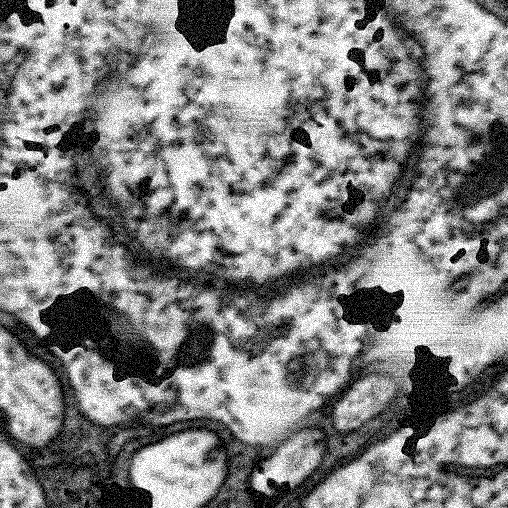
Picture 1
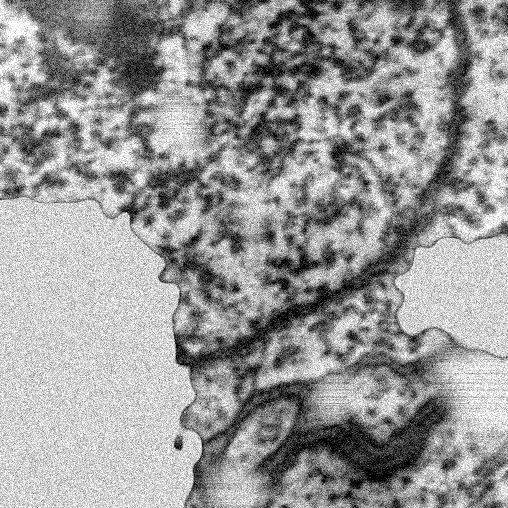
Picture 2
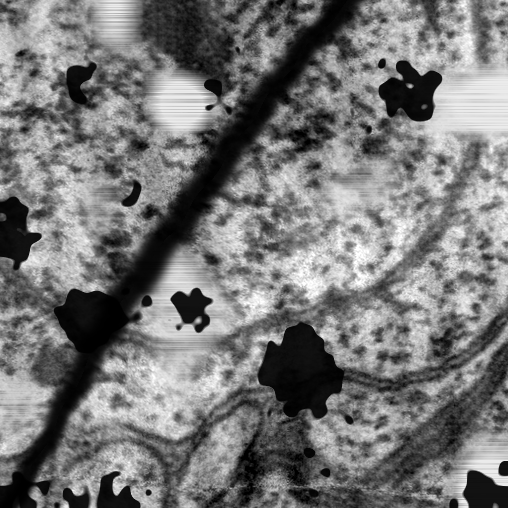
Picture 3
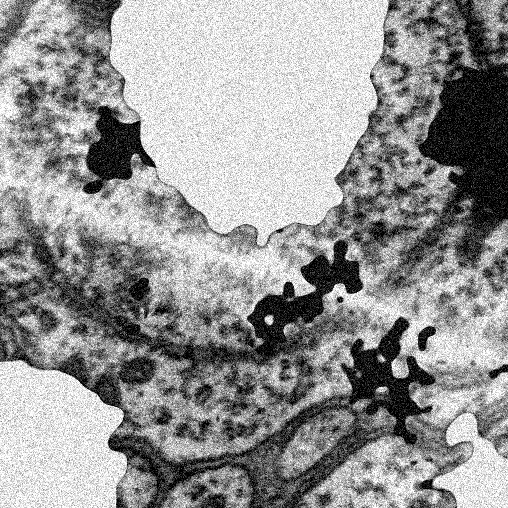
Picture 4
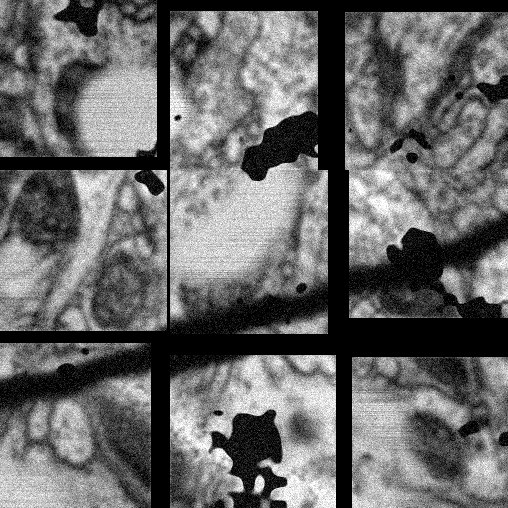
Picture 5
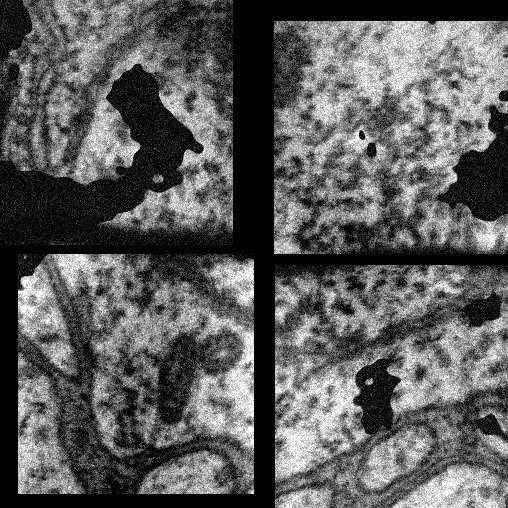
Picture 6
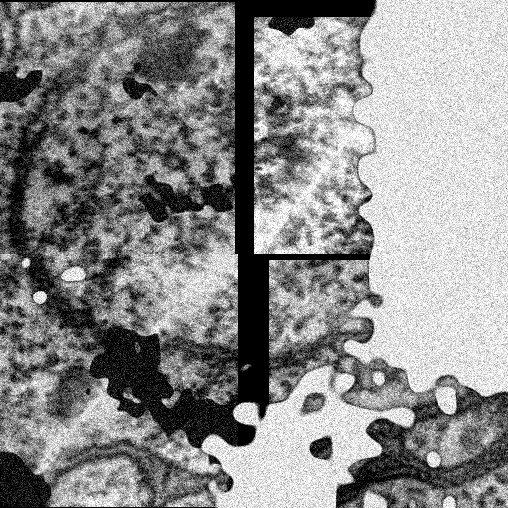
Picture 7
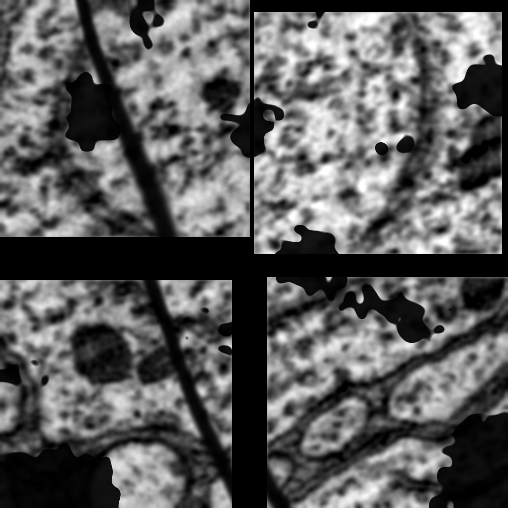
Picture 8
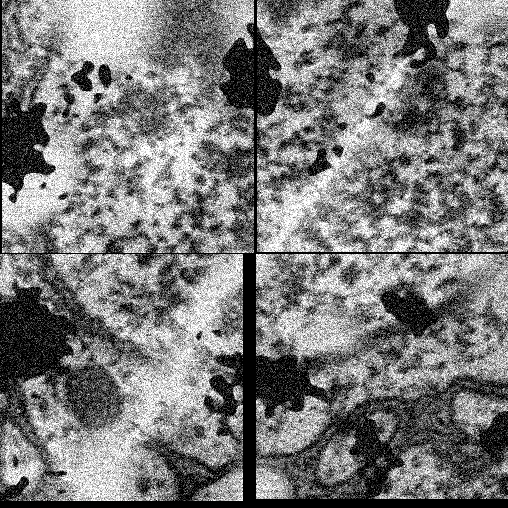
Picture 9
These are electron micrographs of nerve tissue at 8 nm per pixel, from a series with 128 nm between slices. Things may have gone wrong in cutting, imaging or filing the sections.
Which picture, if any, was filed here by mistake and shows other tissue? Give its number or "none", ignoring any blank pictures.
5

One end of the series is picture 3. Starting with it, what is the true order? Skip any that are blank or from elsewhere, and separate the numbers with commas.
3, 2, 9, 4, 6, 7, 8, 1

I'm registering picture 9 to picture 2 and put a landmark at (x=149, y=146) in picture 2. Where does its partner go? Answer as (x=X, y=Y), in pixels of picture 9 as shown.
(x=244, y=188)

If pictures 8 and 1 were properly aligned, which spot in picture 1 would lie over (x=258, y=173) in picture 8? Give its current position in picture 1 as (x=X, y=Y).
(x=295, y=171)

